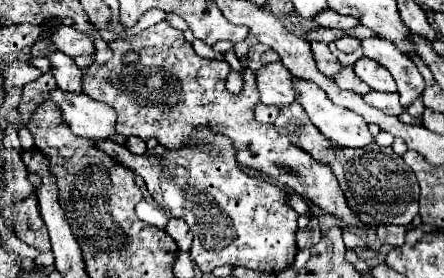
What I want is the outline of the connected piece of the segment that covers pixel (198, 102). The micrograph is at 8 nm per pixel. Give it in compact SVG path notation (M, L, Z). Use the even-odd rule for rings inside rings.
M161 21L141 31L139 35L121 37L109 43L109 47L113 49L113 59L103 65L93 63L83 71L83 81L85 95L107 103L117 111L119 135L135 135L143 141L155 139L165 149L183 149L193 145L191 137L197 127L209 127L213 133L225 135L233 143L239 165L273 177L279 185L289 187L323 211L343 219L343 223L349 227L361 231L369 229L369 225L361 223L357 213L347 205L347 199L339 189L331 169L311 161L311 157L295 149L287 137L275 133L273 125L263 125L253 117L253 107L259 99L255 73L251 73L251 69L243 69L245 85L241 95L231 95L225 89L225 79L231 73L229 63L199 57L191 43L185 41L183 33L173 29L167 21ZM127 51L137 51L141 61L135 65L125 65L121 59Z

